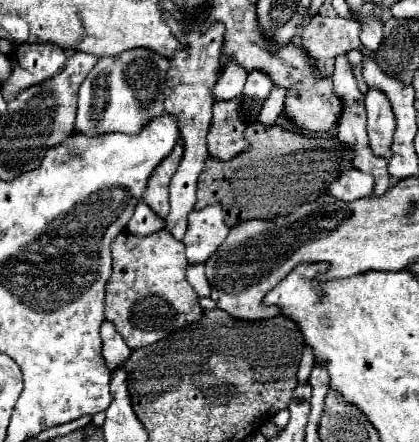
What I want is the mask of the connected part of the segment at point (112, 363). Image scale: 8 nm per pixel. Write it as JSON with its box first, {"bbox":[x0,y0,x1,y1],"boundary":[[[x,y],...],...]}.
{"bbox":[101,321,131,371],"boundary":[[[103,321],[103,325],[101,325],[101,339],[103,339],[101,357],[103,357],[105,365],[111,371],[115,371],[117,367],[121,367],[129,359],[131,349],[125,345],[123,337],[115,331],[111,321]]]}

